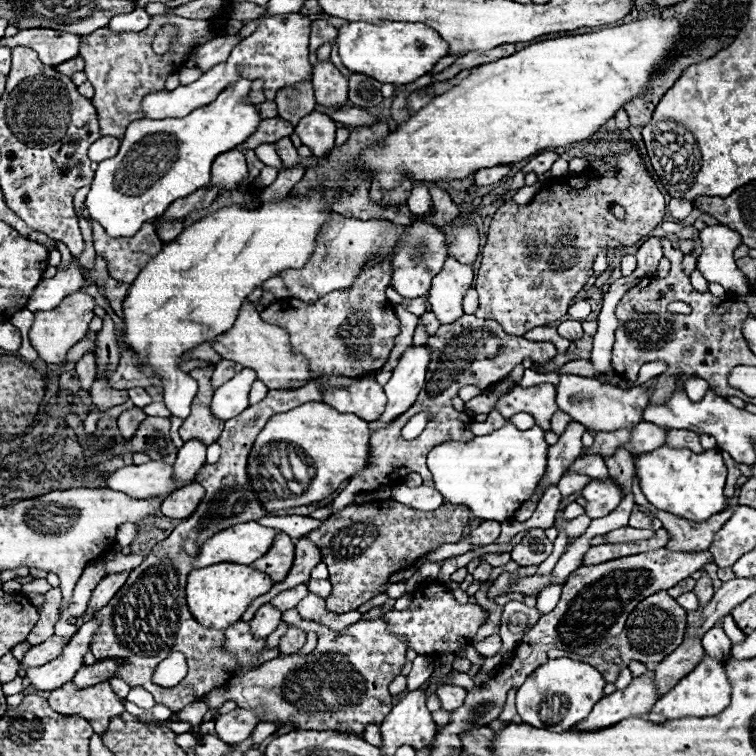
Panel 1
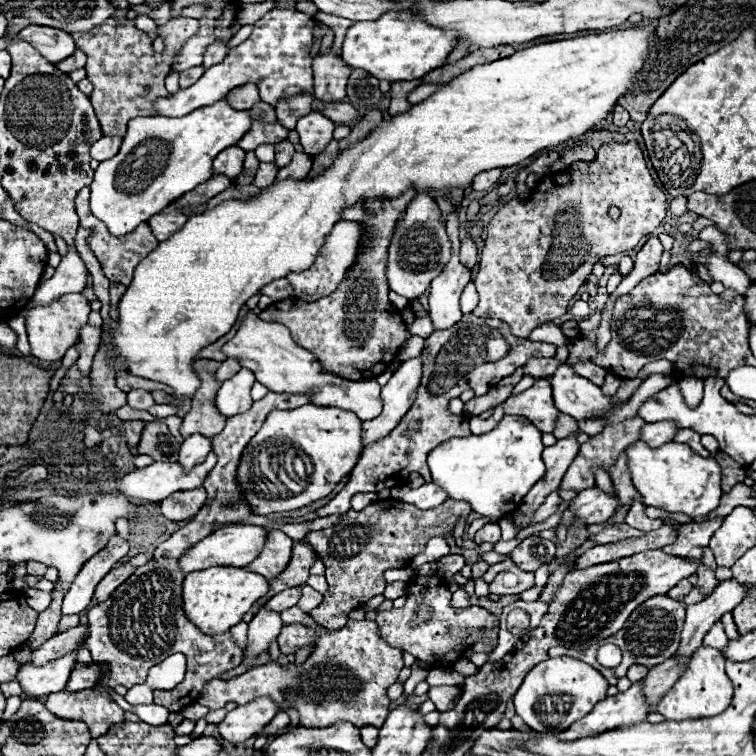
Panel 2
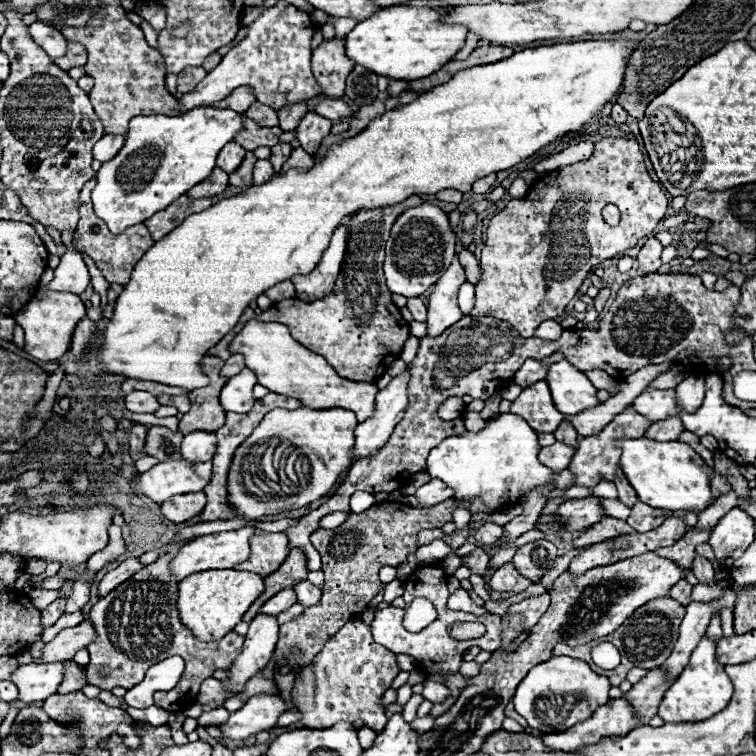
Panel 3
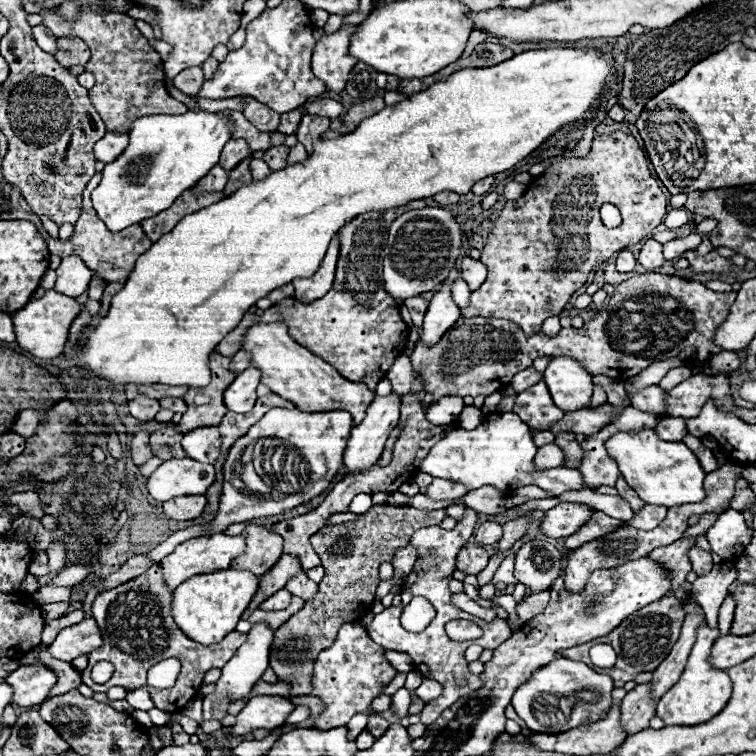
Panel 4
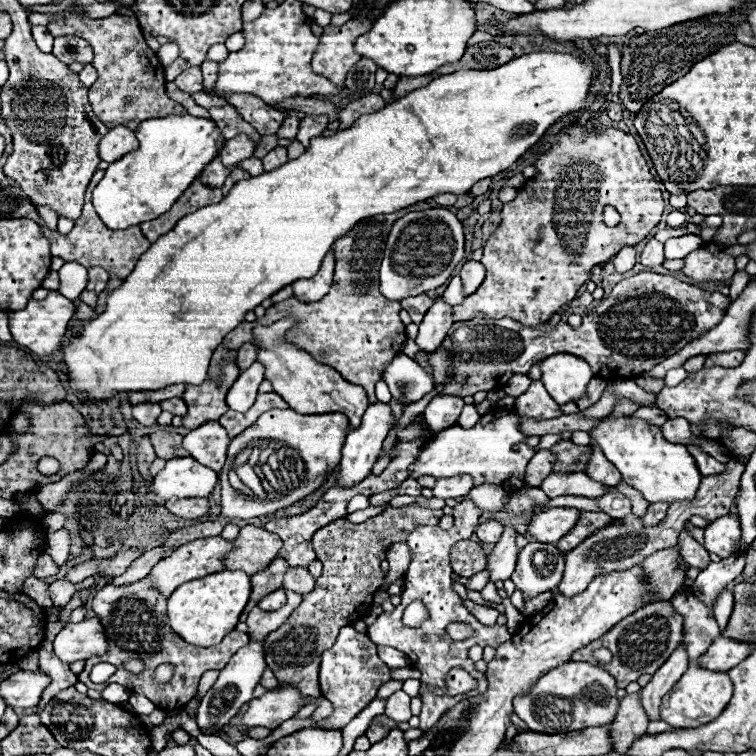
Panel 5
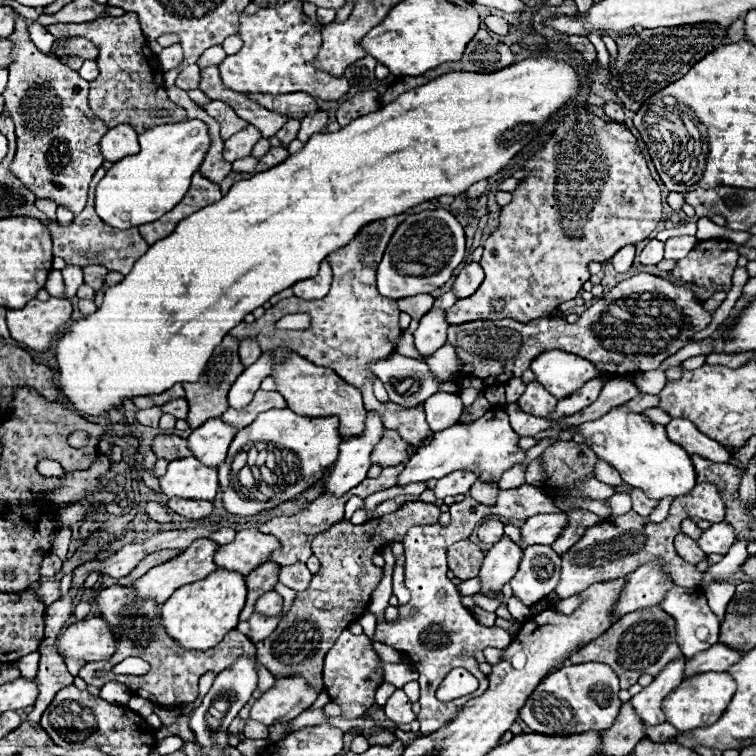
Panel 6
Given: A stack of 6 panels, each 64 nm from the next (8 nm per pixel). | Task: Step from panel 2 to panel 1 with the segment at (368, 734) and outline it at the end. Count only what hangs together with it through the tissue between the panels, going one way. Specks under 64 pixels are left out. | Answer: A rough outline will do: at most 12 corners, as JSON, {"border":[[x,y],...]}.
{"border":[[366,726],[364,740],[382,746],[380,726]]}

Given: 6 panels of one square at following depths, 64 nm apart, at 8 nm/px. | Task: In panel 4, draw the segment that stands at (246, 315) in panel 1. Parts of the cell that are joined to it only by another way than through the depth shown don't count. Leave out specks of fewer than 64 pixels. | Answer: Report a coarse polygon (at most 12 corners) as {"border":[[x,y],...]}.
{"border":[[254,324],[240,350],[260,382],[302,412],[348,410],[374,392],[288,336]]}

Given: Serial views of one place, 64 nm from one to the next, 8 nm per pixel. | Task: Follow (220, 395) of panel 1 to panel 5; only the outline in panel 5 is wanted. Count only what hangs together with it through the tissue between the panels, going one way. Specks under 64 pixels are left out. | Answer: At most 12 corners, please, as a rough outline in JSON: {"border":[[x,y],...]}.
{"border":[[254,362],[226,394],[234,412],[254,404],[264,366]]}

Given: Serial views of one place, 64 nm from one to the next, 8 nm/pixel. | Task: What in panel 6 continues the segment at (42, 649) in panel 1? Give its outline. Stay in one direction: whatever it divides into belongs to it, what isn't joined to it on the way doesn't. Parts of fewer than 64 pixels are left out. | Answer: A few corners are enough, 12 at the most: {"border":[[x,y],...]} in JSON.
{"border":[[102,618],[70,624],[56,640],[64,658],[108,660],[114,636]]}

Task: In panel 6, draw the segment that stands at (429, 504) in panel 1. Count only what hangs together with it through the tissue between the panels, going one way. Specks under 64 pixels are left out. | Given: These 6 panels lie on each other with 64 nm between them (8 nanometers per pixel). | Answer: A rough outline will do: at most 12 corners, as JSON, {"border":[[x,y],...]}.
{"border":[[454,472],[438,480],[436,498],[466,494],[476,476]]}

